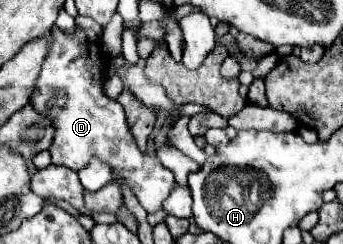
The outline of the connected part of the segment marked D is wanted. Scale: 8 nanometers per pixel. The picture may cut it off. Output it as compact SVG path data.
M53 27L49 43L49 55L55 55L57 63L41 65L41 73L35 81L35 93L29 97L29 105L37 113L43 113L55 121L55 137L49 147L51 163L79 171L91 157L99 157L101 161L107 161L111 169L115 169L113 183L129 185L147 213L159 211L175 187L173 173L163 167L157 157L137 149L123 107L119 101L105 95L103 81L109 69L109 57L103 55L99 41L89 39L81 27L75 27L71 33Z

